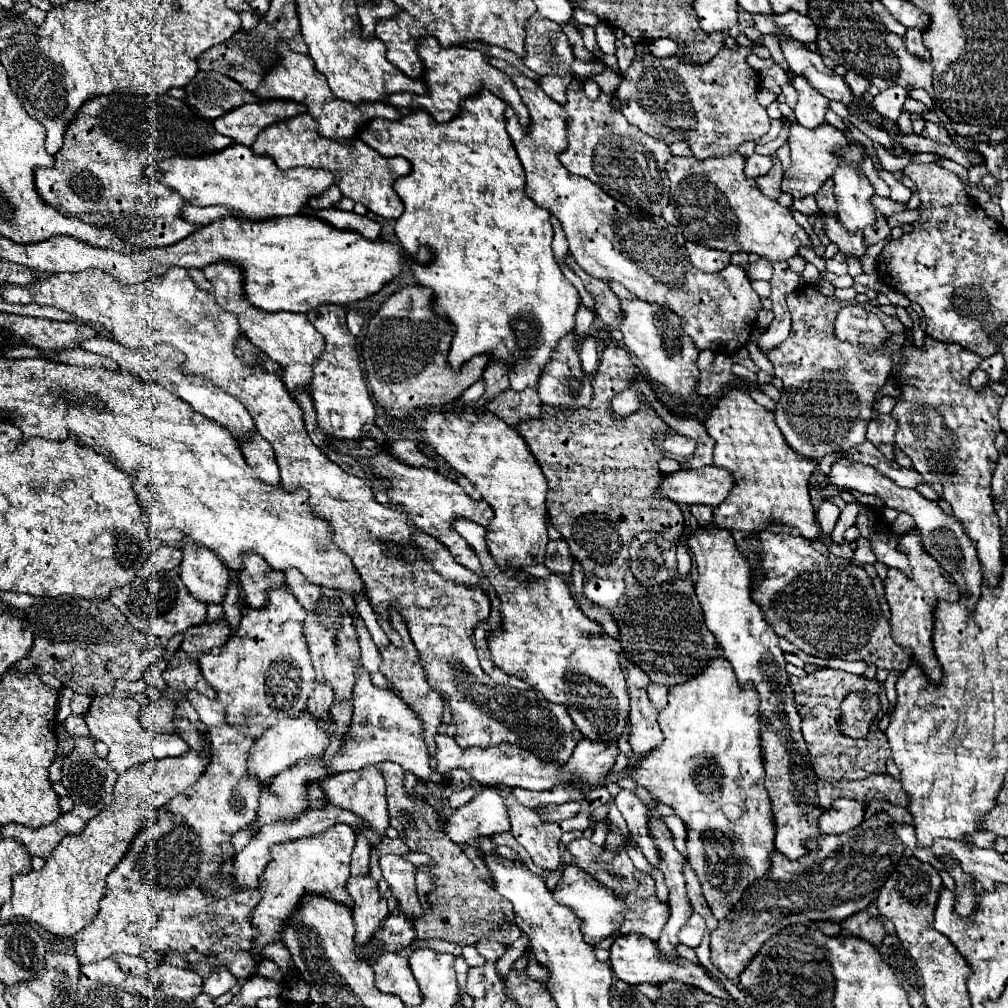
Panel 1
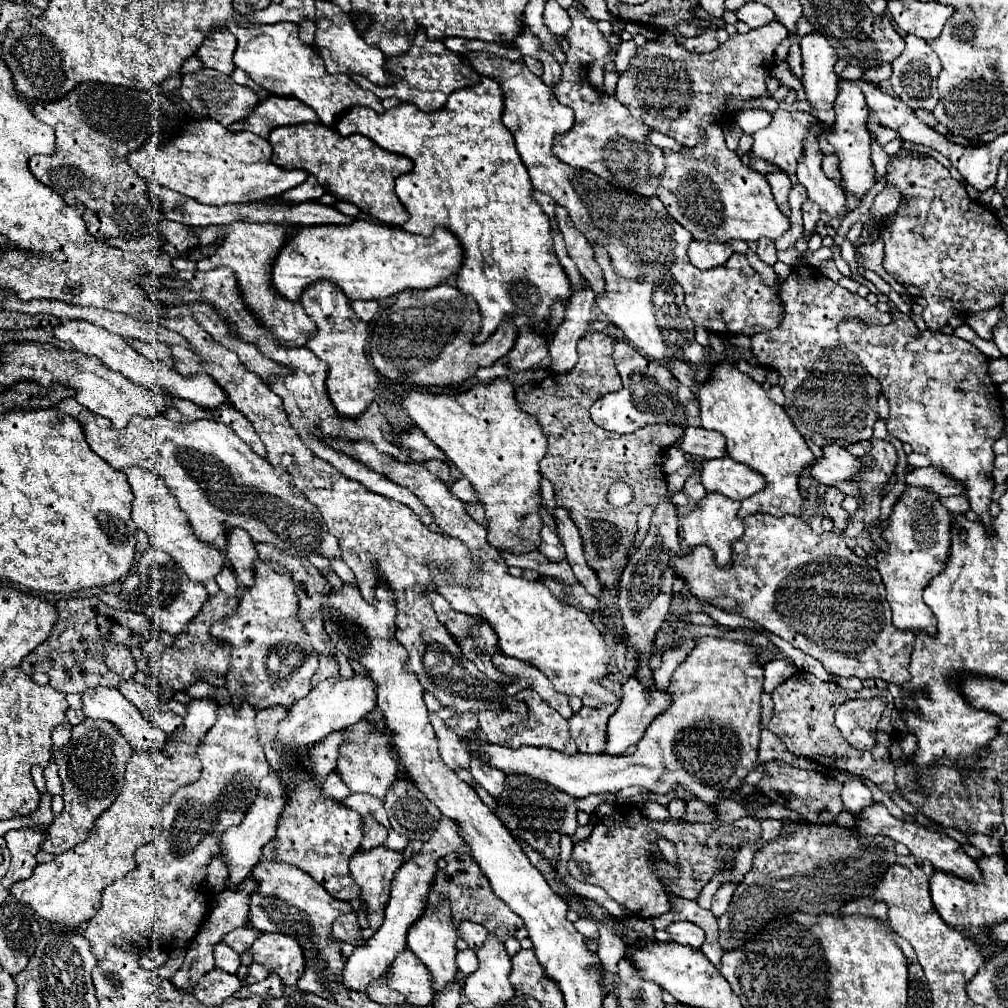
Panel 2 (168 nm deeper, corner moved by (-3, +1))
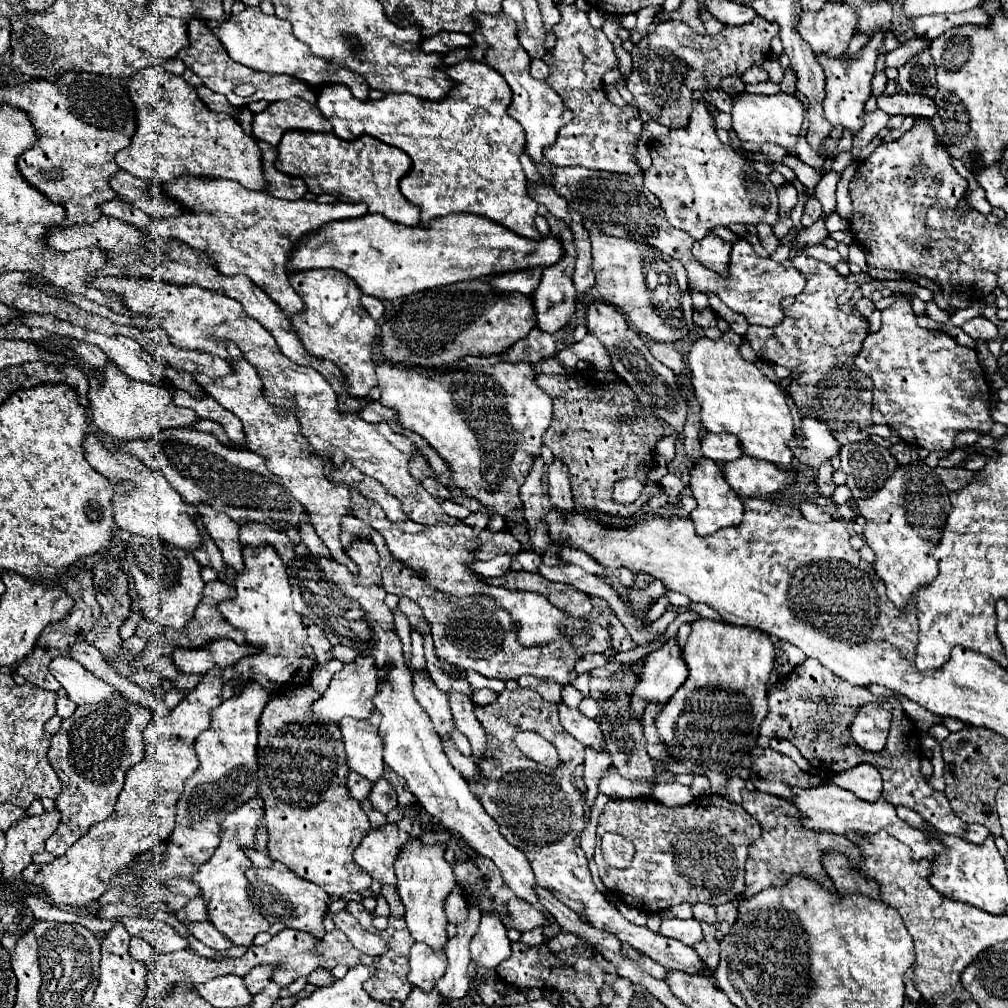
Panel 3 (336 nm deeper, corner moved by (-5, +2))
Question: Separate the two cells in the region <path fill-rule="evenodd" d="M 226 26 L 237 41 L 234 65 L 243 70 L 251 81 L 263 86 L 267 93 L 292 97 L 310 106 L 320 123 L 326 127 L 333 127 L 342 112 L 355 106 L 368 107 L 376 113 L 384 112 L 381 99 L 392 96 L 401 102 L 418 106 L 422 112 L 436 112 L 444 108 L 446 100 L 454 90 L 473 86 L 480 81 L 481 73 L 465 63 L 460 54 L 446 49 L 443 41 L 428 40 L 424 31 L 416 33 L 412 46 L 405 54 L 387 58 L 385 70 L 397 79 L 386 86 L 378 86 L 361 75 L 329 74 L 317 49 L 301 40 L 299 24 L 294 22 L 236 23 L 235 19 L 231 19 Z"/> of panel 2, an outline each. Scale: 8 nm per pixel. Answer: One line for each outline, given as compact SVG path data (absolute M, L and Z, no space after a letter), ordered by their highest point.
M231 19L227 21L226 26L237 41L233 57L234 65L243 70L251 81L263 86L267 93L273 96L292 97L310 106L315 115L318 116L320 123L326 127L333 127L335 120L342 115L342 112L347 112L355 106L368 107L376 113L385 111L381 104L381 98L378 98L373 92L363 90L352 80L349 74L329 74L326 71L326 65L320 59L317 49L304 43L299 37L299 24L294 24L294 22L276 22L276 24L236 23L235 19Z
M424 31L416 33L412 39L412 46L405 54L387 58L385 70L397 78L395 82L386 86L378 86L361 75L350 74L349 76L363 90L373 92L378 98L386 99L386 97L393 96L401 102L409 102L418 106L422 112L426 113L436 112L436 110L444 108L446 100L454 90L477 84L481 75L471 65L465 63L460 54L455 54L455 52L446 49L443 41L428 40Z

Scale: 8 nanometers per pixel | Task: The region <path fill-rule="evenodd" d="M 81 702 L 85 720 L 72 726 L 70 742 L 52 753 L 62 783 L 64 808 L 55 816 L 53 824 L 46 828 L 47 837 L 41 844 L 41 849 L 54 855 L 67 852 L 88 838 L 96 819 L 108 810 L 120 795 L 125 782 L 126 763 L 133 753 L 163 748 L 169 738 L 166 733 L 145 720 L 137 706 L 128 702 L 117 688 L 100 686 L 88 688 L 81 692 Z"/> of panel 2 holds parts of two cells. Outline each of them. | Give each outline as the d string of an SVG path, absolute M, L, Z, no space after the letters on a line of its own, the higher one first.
M100 686L88 688L81 692L81 702L81 709L85 717L107 720L107 722L114 724L118 730L122 731L124 739L132 745L133 753L163 748L169 738L166 733L145 720L137 706L128 702L117 688Z
M85 717L83 722L72 726L70 742L52 753L62 783L64 808L55 816L53 824L46 828L47 837L41 844L42 850L54 855L62 854L88 838L96 819L120 795L125 782L126 763L132 755L130 742L107 720Z

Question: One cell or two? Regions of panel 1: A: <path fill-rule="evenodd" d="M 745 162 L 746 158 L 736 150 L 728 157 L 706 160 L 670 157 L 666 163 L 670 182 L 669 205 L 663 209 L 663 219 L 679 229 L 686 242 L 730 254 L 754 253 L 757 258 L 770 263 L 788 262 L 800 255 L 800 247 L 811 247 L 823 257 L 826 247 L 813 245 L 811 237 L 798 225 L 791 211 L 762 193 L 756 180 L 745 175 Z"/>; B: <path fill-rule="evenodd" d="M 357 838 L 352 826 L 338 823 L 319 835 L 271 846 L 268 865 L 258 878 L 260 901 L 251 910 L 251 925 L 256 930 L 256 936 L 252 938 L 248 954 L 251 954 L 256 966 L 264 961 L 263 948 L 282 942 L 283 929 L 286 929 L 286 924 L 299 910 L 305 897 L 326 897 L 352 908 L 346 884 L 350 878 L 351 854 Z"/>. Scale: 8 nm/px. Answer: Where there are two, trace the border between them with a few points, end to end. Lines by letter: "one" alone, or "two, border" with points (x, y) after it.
A: one
B: one

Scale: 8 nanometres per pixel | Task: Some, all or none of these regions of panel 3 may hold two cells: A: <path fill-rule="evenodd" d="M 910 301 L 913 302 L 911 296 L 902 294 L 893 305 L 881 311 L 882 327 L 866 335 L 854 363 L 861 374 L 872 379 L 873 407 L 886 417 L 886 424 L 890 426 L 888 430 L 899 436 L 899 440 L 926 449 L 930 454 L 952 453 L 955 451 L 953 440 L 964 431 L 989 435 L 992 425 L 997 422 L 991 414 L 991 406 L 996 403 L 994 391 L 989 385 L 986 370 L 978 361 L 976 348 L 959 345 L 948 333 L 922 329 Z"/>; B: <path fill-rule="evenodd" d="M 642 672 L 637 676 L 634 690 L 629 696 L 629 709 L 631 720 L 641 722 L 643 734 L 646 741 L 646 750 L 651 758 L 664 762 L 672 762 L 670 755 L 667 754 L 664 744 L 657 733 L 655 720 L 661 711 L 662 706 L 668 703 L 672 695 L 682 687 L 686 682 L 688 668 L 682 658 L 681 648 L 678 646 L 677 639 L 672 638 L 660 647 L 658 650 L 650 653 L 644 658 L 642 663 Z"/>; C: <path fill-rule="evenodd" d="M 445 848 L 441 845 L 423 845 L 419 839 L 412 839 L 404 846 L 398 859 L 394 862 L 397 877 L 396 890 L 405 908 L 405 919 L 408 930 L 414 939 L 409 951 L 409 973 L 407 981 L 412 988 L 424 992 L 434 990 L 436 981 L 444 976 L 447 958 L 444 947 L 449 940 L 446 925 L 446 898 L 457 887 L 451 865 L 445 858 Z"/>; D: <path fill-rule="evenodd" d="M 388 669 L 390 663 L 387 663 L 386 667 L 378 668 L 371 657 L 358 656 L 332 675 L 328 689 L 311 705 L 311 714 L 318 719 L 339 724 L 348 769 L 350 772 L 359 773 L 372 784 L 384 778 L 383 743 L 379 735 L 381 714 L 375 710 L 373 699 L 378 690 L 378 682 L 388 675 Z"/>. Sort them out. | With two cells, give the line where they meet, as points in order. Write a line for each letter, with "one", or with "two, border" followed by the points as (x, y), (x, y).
A: one
B: two, border (661, 707), (658, 704), (652, 703), (646, 709), (641, 722)
C: two, border (415, 942), (422, 942), (431, 950), (442, 951)
D: two, border (374, 709), (364, 719), (345, 717), (338, 723)

